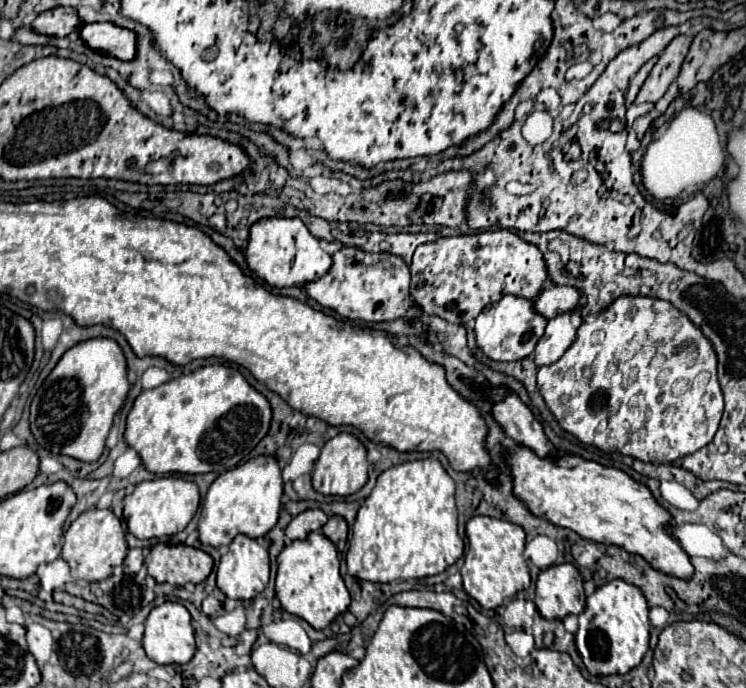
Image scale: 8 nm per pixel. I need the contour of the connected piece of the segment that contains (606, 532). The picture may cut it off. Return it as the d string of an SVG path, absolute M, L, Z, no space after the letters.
M522 447L506 453L506 461L514 475L514 495L524 501L536 517L572 529L588 541L616 545L628 553L636 553L664 575L686 581L692 579L694 567L690 557L672 537L672 515L654 499L646 485L634 481L624 471L602 467L576 455L546 461Z

